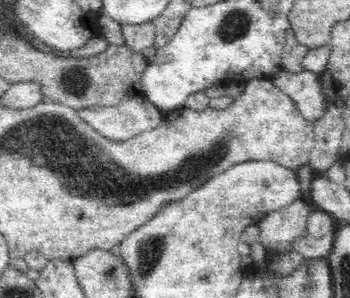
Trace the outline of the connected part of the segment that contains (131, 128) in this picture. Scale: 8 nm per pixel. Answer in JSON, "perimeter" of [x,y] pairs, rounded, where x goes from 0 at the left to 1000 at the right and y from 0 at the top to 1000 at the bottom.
{"perimeter":[[[414,322],[360,326],[337,352],[249,359],[220,376],[263,433],[326,473],[360,473],[440,433],[469,389]]]}

